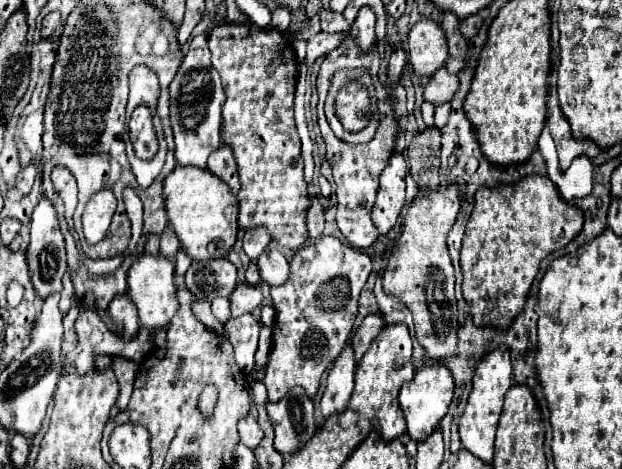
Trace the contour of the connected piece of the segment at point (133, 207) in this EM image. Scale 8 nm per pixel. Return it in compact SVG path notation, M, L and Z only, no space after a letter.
M132 187L124 189L124 201L126 201L126 209L128 209L128 217L132 221L132 239L130 239L130 247L128 251L136 249L136 243L142 235L142 201L136 195L136 191Z

